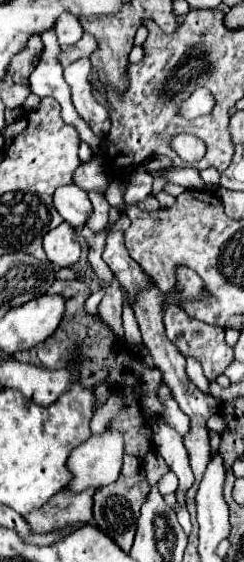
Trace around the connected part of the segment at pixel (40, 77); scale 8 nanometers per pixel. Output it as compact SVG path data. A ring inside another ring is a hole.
M55 31L47 35L41 35L44 44L44 52L39 61L39 65L35 67L35 71L31 73L29 81L31 81L31 93L39 95L39 97L55 97L61 103L61 115L65 121L77 125L77 131L81 133L81 139L89 145L89 149L93 153L99 153L99 147L103 143L103 139L97 139L93 135L93 131L89 129L89 125L75 113L73 105L71 105L71 89L65 83L63 76L63 67L57 59L60 53L60 45L57 43L57 35Z

